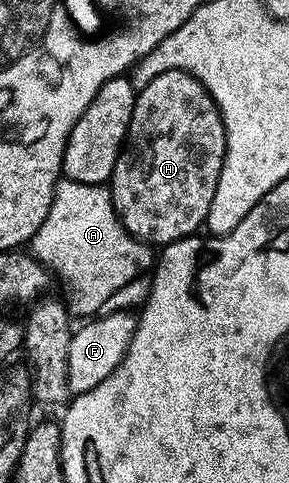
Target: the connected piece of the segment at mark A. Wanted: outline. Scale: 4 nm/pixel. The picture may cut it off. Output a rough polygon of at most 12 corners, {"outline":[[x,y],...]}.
{"outline":[[67,178],[30,241],[66,282],[71,317],[97,315],[156,262],[107,185]]}

